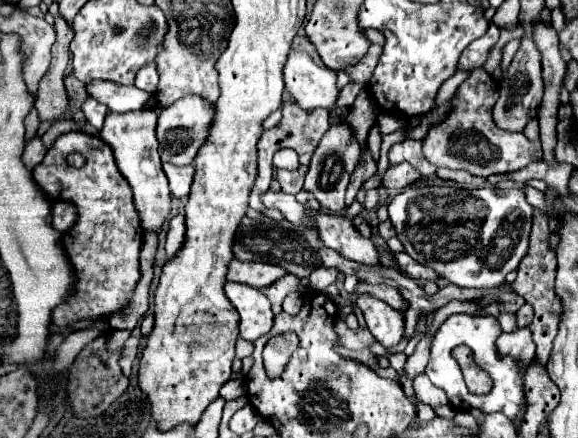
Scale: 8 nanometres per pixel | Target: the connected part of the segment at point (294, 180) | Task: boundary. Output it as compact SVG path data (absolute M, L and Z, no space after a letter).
M300 165L296 171L286 171L286 169L276 171L276 179L278 179L282 191L296 195L302 189L302 185L304 185L306 171L308 171L308 167L304 167L304 165Z

